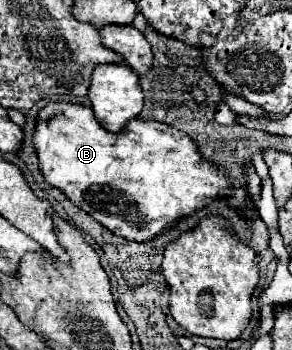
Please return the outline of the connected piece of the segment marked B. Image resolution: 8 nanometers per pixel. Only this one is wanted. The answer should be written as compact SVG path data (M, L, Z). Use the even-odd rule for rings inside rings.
M55 102L55 104L47 104L37 114L33 146L39 156L39 172L43 174L45 182L59 188L75 206L79 206L83 212L87 212L97 222L101 222L107 230L127 240L137 240L137 242L149 240L161 234L173 222L177 222L179 216L185 216L197 208L203 208L211 198L227 196L235 206L243 204L247 198L245 190L233 190L223 170L207 162L197 152L195 142L187 134L179 132L173 126L153 122L153 120L133 118L119 134L115 134L105 130L95 120L89 106Z

